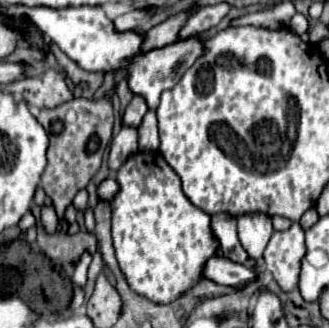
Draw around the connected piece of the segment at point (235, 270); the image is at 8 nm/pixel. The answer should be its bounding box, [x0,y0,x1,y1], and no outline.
[205,256,257,286]

